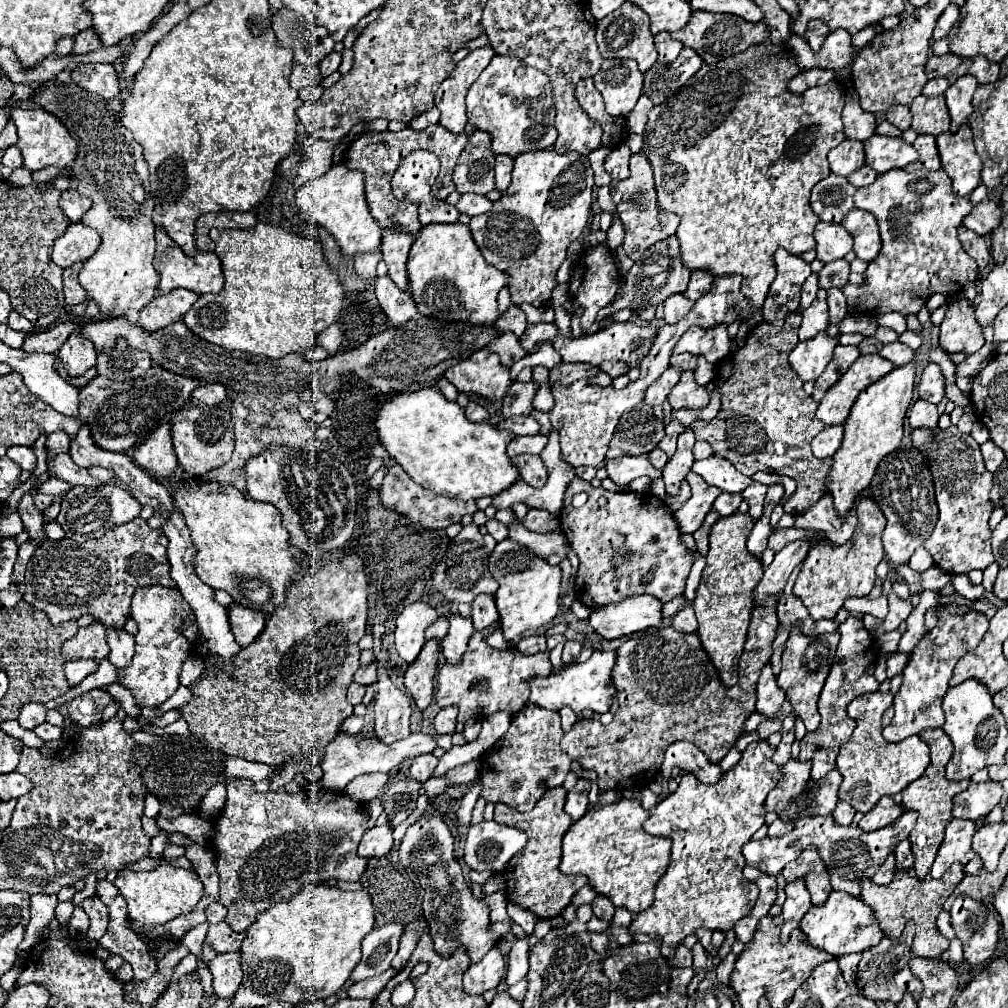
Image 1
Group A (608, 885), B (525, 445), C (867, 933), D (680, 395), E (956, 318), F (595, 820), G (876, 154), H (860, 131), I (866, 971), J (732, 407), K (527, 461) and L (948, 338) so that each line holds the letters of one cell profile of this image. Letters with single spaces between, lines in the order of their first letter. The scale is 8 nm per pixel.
A F
B
C
D
E L
G
H
I
J
K

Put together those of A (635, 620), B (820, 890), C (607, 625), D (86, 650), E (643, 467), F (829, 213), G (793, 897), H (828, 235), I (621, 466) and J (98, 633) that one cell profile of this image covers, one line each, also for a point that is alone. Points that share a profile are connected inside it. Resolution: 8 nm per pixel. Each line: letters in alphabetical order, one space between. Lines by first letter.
A C
B
D J
E I
F
G
H

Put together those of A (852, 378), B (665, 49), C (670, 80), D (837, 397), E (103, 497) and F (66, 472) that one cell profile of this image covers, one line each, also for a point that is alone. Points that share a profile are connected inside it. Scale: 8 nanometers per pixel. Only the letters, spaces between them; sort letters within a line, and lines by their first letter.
A D
B
C
E
F

